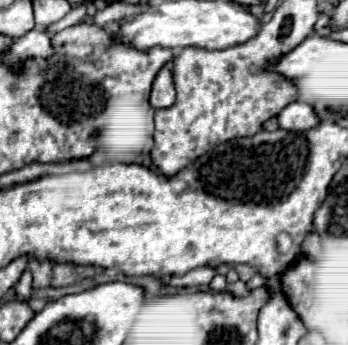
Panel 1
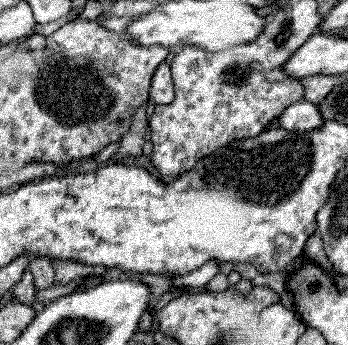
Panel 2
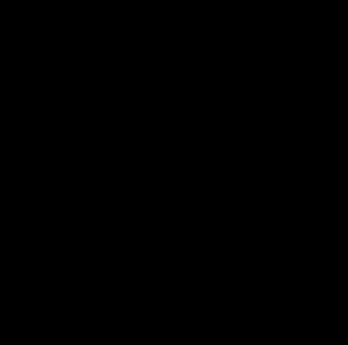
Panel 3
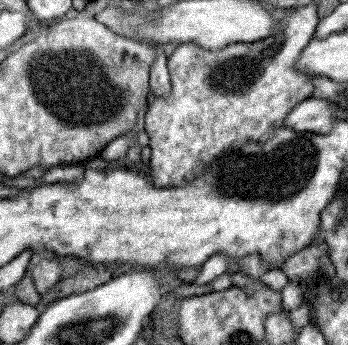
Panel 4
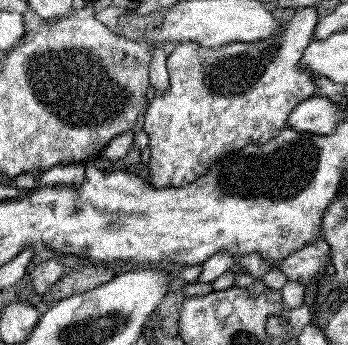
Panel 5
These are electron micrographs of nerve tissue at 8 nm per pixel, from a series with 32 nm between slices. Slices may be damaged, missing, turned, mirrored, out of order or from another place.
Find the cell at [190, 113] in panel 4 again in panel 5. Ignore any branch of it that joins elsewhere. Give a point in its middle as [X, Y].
[220, 100]

